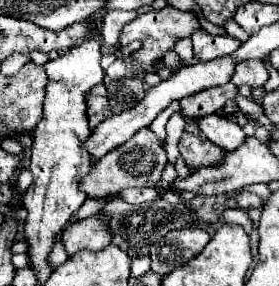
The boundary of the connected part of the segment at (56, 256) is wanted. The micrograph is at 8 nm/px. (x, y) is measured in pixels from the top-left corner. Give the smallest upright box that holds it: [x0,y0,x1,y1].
[48,237,68,269]

